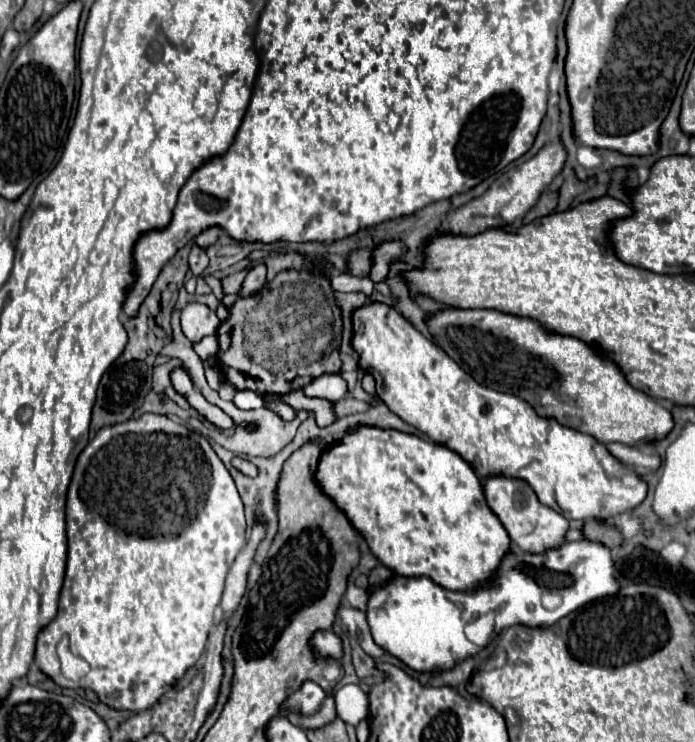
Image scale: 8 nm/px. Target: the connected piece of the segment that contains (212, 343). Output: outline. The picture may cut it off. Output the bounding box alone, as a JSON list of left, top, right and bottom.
[194,336,218,360]

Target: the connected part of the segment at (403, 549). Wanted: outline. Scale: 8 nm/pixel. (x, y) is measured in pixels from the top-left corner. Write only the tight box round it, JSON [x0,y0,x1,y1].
[316,426,510,592]

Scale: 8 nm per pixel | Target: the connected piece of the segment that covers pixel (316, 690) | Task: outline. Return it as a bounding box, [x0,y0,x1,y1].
[282,682,326,714]

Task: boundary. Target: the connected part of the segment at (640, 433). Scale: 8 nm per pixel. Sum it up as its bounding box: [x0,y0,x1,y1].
[430,310,674,446]

